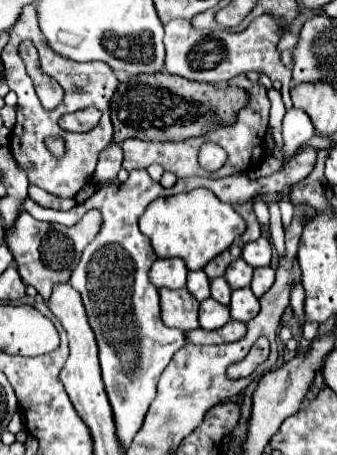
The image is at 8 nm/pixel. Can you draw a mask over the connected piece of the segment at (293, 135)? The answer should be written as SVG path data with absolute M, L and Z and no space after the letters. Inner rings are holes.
M296 109L296 113L286 111L284 121L282 121L282 153L286 159L292 159L296 155L296 151L312 137L316 135L316 129L308 117L306 111ZM296 145L296 147L294 147Z

